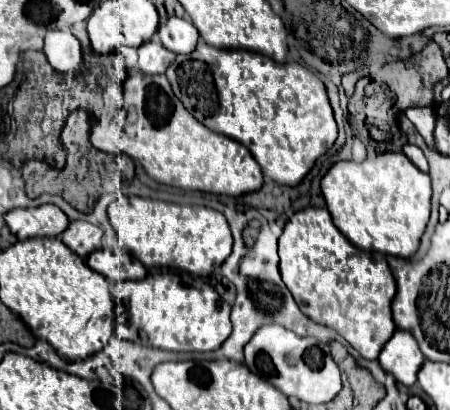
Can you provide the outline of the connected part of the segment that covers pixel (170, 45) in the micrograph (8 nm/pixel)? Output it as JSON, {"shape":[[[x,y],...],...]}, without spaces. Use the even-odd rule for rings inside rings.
{"shape":[[[170,18],[164,26],[158,28],[162,44],[176,54],[190,54],[198,42],[198,30],[192,22],[182,18]]]}

